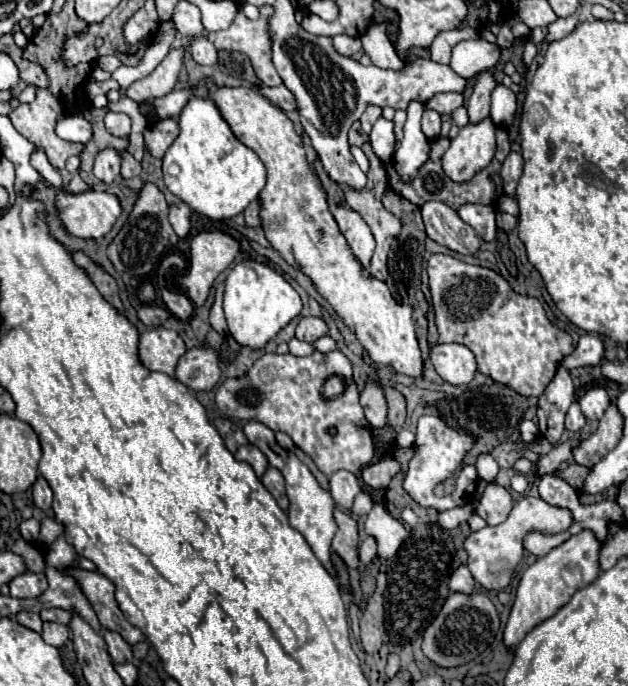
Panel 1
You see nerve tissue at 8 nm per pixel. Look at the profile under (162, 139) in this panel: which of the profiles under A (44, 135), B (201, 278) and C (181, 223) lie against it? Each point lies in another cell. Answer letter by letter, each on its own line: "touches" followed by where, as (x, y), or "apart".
A: apart
B: apart
C: apart

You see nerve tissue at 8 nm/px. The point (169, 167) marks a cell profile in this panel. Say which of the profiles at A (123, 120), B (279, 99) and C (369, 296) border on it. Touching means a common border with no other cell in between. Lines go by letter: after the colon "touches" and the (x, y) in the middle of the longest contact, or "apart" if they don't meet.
A: apart
B: apart
C: touches (242, 142)

